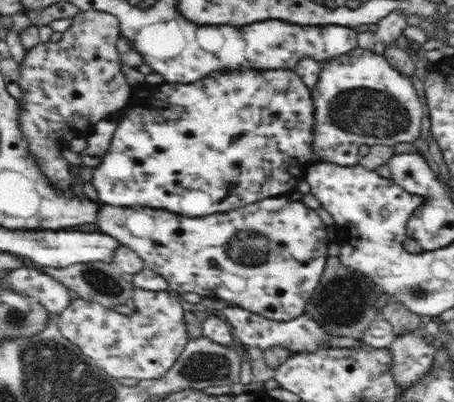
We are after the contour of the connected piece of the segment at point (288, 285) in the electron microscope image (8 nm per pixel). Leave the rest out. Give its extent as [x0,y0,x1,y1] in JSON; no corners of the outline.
[96,195,331,321]

